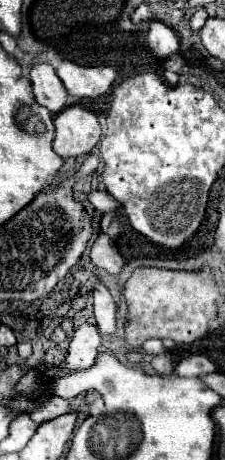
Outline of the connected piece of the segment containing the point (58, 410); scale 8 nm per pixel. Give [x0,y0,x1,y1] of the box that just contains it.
[27,395,71,423]

